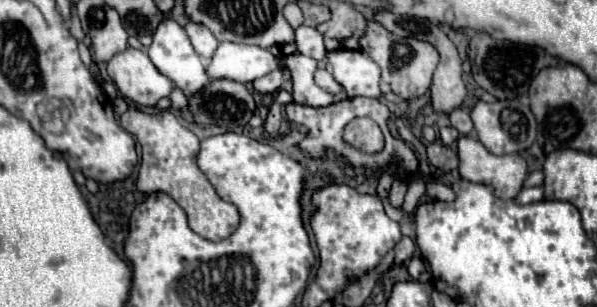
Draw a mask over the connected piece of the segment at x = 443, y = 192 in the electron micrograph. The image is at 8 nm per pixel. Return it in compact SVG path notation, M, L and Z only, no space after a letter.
M433 180L427 182L427 196L435 198L435 200L445 200L445 202L451 202L455 198L455 194L453 194L453 190L449 186L437 184Z

